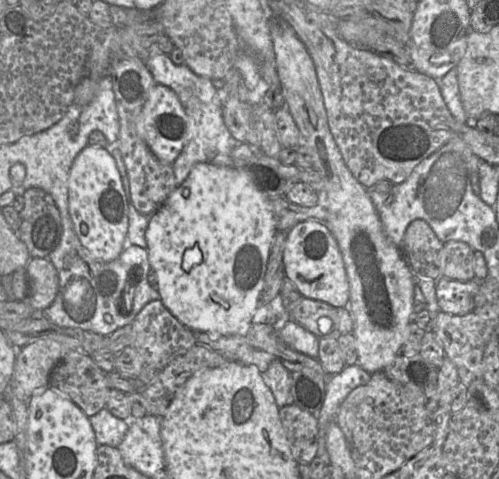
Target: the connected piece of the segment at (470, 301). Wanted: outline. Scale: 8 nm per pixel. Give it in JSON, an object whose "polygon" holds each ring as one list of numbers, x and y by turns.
{"polygon":[[441,276,436,280,436,298,442,312,463,316,475,309,474,296,478,292,479,281,457,281]]}

